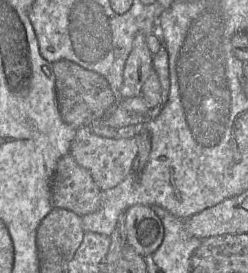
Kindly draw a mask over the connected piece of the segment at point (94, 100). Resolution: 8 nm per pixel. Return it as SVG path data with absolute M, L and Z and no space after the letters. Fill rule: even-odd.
M60 60L52 65L56 77L58 108L63 121L75 129L100 122L118 97L112 91L108 81L102 75L68 60Z

